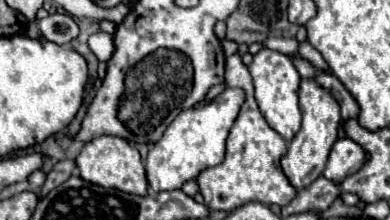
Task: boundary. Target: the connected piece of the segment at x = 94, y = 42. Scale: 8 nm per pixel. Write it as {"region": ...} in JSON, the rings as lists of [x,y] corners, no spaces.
{"region":[[[98,31],[98,33],[90,35],[88,45],[90,45],[92,53],[94,53],[100,61],[108,61],[108,57],[112,57],[114,45],[112,45],[112,35],[108,35],[108,33]]]}

